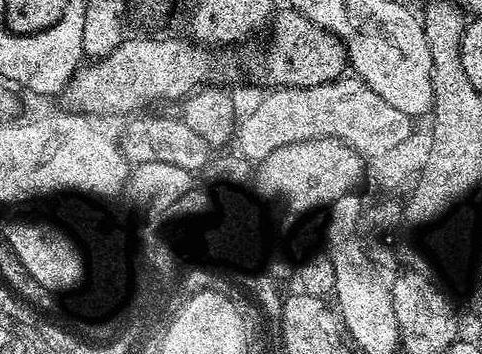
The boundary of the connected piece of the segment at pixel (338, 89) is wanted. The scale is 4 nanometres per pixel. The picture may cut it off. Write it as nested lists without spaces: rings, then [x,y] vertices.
[[[357,78],[333,80],[311,88],[276,88],[263,96],[266,97],[247,116],[237,117],[234,126],[232,140],[238,143],[237,151],[252,162],[263,159],[277,147],[320,136],[342,140],[355,151],[362,148],[371,153],[393,147],[406,136],[406,119]]]

